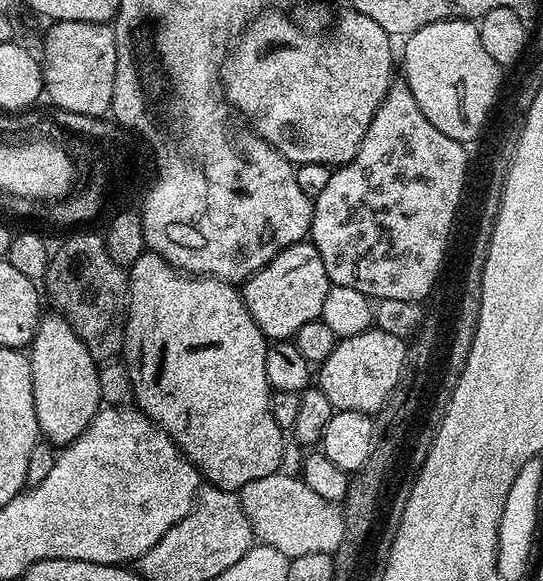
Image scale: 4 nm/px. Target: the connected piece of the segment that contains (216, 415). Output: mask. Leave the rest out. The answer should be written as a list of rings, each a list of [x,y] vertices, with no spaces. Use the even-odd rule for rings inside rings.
[[[144,251],[129,267],[129,296],[127,299],[127,324],[125,326],[125,332],[123,335],[123,351],[122,356],[125,358],[125,364],[129,371],[129,379],[133,383],[133,391],[135,392],[134,404],[138,408],[143,410],[143,414],[154,421],[156,425],[163,428],[164,431],[173,439],[173,443],[177,443],[177,447],[180,451],[186,455],[187,458],[192,461],[199,471],[200,478],[206,484],[215,485],[219,489],[230,489],[232,491],[238,491],[245,487],[245,483],[253,483],[253,479],[265,479],[265,475],[273,475],[280,472],[281,466],[279,465],[283,461],[283,437],[285,437],[284,430],[279,428],[277,419],[273,419],[273,411],[271,410],[271,394],[273,392],[271,384],[267,381],[265,375],[265,351],[267,350],[269,341],[268,338],[263,336],[263,333],[257,327],[257,323],[253,319],[253,315],[249,315],[249,307],[245,307],[243,302],[243,294],[238,288],[230,281],[222,281],[219,277],[196,277],[194,275],[188,275],[180,273],[179,270],[174,269],[168,261],[166,261],[161,255],[150,251]]]

